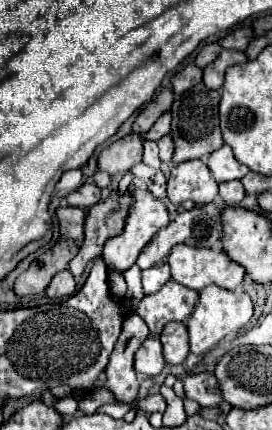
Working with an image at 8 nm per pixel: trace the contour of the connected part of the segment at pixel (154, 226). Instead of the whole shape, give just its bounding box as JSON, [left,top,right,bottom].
[102,187,170,273]

